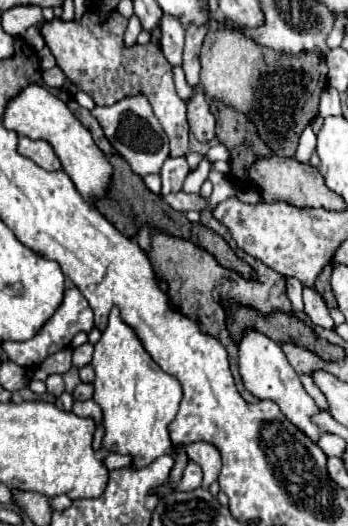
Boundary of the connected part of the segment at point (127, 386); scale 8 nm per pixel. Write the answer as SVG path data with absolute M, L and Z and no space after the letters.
M112 308L108 328L104 330L102 338L94 346L94 360L92 368L96 372L94 380L94 402L104 412L104 440L102 450L116 452L116 454L128 454L132 456L132 468L144 468L152 464L160 456L172 456L174 466L170 470L170 476L166 484L156 486L152 494L162 498L164 494L170 494L176 490L184 468L188 464L188 456L174 448L168 436L168 424L176 418L180 400L182 400L182 386L176 378L166 374L142 348L142 342L126 326L120 318L118 308Z

